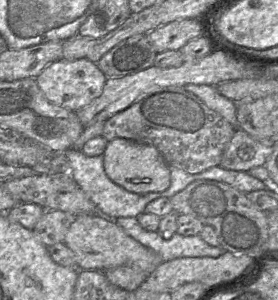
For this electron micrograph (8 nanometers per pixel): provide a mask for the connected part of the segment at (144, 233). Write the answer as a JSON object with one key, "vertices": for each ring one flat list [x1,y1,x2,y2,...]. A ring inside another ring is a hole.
{"vertices":[[120,217,115,223,143,246,154,251,163,261,183,257,218,257,225,251,207,244,200,235,182,236,178,233,165,239,158,231,147,231,136,217]]}

